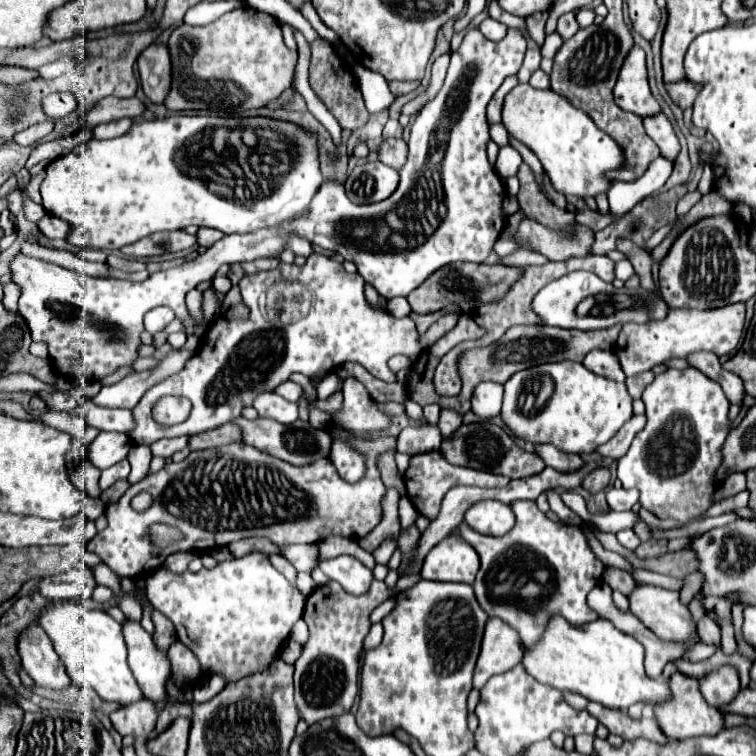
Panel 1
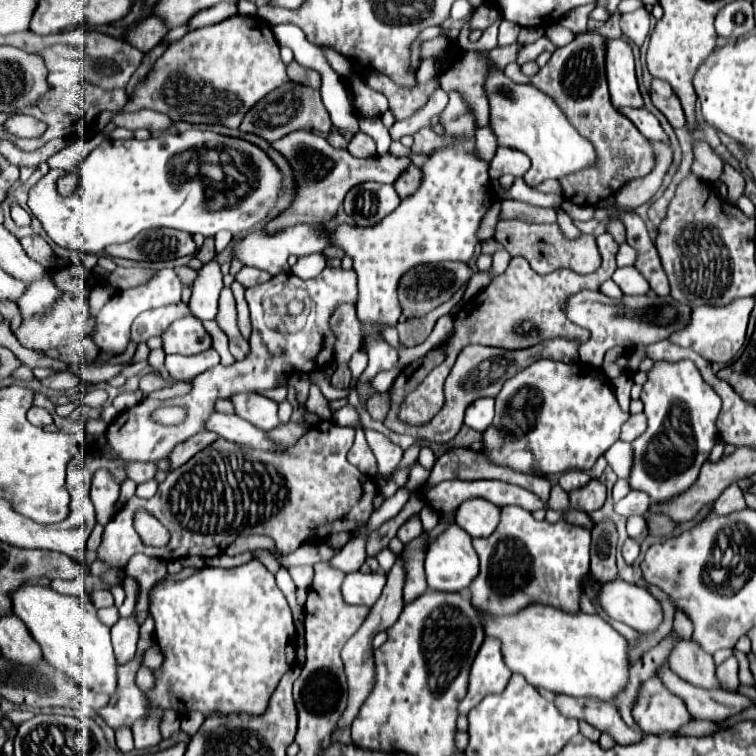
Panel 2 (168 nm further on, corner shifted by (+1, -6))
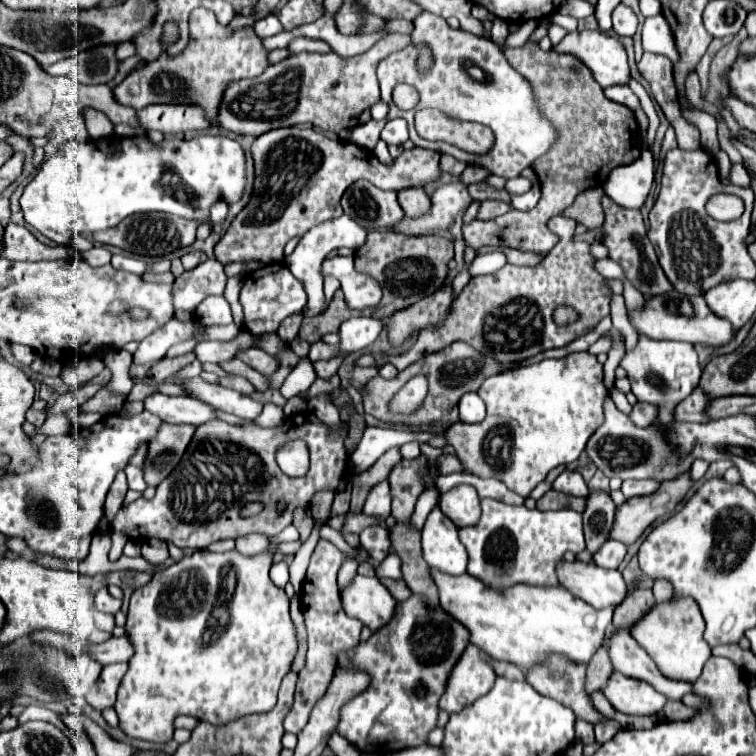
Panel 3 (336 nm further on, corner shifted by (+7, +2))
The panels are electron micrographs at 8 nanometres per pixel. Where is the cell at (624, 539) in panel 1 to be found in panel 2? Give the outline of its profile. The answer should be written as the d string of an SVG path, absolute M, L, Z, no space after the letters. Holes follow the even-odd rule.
M626 538L624 546L622 546L622 556L624 556L624 560L626 560L628 564L632 564L632 562L638 558L638 552L640 552L640 544L638 544L636 540L632 540L632 538Z

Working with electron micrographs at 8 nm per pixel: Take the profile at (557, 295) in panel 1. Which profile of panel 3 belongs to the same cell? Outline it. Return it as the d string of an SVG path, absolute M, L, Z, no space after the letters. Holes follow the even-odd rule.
M676 290L650 298L642 312L630 314L630 322L640 334L654 338L654 340L680 340L680 342L690 342L690 344L706 344L710 348L726 346L736 336L732 330L732 324L724 318L718 318L708 308L702 296L688 296Z

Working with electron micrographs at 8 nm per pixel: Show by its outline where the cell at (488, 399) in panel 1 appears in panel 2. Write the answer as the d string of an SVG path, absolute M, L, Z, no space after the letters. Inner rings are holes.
M478 398L466 408L466 424L474 430L484 432L494 418L494 398Z

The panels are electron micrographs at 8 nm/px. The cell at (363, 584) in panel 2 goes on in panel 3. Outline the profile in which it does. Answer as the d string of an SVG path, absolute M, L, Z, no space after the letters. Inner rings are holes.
M368 576L354 578L354 582L342 592L342 604L348 616L360 620L372 632L386 626L394 618L398 606L386 586L378 578Z

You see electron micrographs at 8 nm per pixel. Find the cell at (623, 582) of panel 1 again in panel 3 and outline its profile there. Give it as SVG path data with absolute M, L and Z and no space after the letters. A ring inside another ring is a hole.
M594 490L586 496L586 510L582 512L584 538L586 538L586 548L592 554L608 540L614 522L614 512L616 504L606 492Z

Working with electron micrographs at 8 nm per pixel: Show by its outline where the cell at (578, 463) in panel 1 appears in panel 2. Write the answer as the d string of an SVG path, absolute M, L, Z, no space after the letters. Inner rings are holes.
M570 470L570 472L564 472L564 474L560 476L560 486L562 486L566 492L570 492L570 490L574 490L574 488L584 486L588 480L590 480L590 476L588 476L586 472L582 472L582 470Z

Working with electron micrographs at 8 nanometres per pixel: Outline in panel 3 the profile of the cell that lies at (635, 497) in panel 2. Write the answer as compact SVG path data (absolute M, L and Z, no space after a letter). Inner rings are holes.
M626 480L622 484L622 492L626 498L632 498L632 496L646 496L646 494L652 494L660 488L660 482L656 480Z

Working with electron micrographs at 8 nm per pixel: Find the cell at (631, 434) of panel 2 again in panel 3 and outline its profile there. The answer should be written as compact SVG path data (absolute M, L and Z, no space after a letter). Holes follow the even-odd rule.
M638 402L630 414L632 422L636 422L636 426L640 428L646 428L650 422L654 422L656 418L656 406L654 404L648 404L648 402Z

